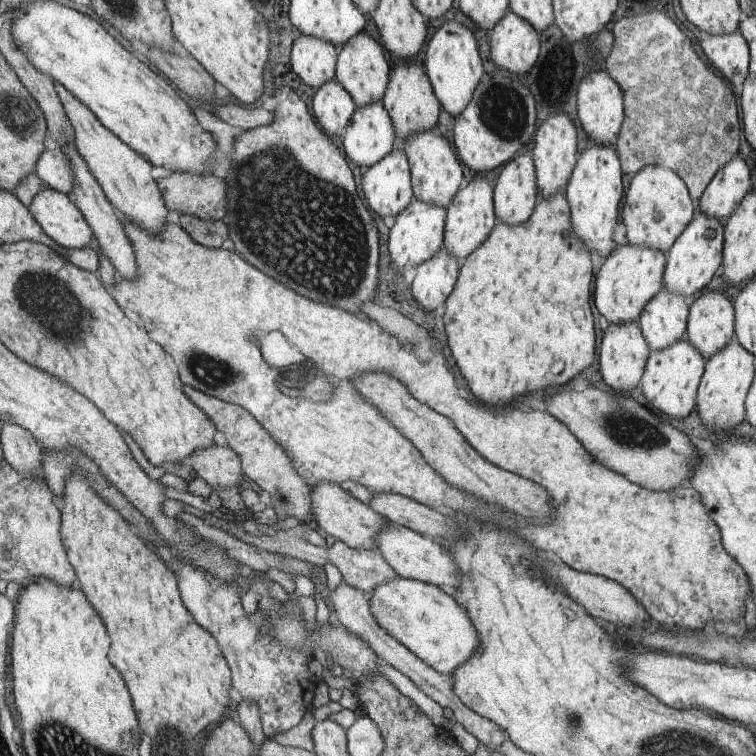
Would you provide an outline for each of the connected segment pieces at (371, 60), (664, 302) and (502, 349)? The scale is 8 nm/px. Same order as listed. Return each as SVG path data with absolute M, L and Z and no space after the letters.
M361 32L342 45L338 51L335 79L351 94L358 108L372 102L381 102L386 95L388 78L391 78L390 66L382 46L376 40L372 40L368 34Z
M664 286L664 291L644 308L638 322L650 350L668 348L685 338L686 322L690 322L690 318L684 298L683 293L671 292Z
M556 192L556 195L548 196L548 198L542 197L539 207L536 207L532 212L531 219L526 220L523 224L506 224L506 222L496 224L495 231L491 232L488 239L484 240L484 243L480 244L480 247L476 248L476 251L463 261L459 270L458 283L446 303L444 325L454 362L458 364L462 376L466 378L472 394L484 404L488 404L488 406L510 405L514 403L512 400L523 404L526 394L546 390L548 386L562 386L594 362L594 332L596 330L594 330L594 314L592 314L592 306L590 306L592 262L590 262L590 252L588 252L587 245L574 234L575 226L572 225L571 206L567 196L564 192Z

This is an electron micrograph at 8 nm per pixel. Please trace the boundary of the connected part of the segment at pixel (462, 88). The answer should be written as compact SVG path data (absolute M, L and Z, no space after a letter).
M454 20L444 22L435 29L432 39L426 44L426 55L422 55L424 69L431 78L432 89L439 97L444 110L456 118L472 101L475 89L479 87L480 78L484 76L482 60L478 54L478 44L472 32L462 23Z

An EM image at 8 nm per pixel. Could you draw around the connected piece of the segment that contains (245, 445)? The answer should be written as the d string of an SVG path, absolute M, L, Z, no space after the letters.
M186 386L184 393L203 409L215 422L216 428L224 433L228 447L239 454L243 464L244 475L253 480L269 500L270 506L276 514L293 522L305 523L302 518L310 512L310 488L302 482L302 478L295 472L291 458L284 453L283 446L256 421L248 409L242 406L222 401L199 392L192 386Z

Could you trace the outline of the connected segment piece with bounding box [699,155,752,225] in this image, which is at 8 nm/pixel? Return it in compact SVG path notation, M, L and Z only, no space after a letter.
M737 155L714 176L711 185L699 199L700 208L708 216L718 218L726 225L744 196L751 192L750 176L750 168L746 161Z

